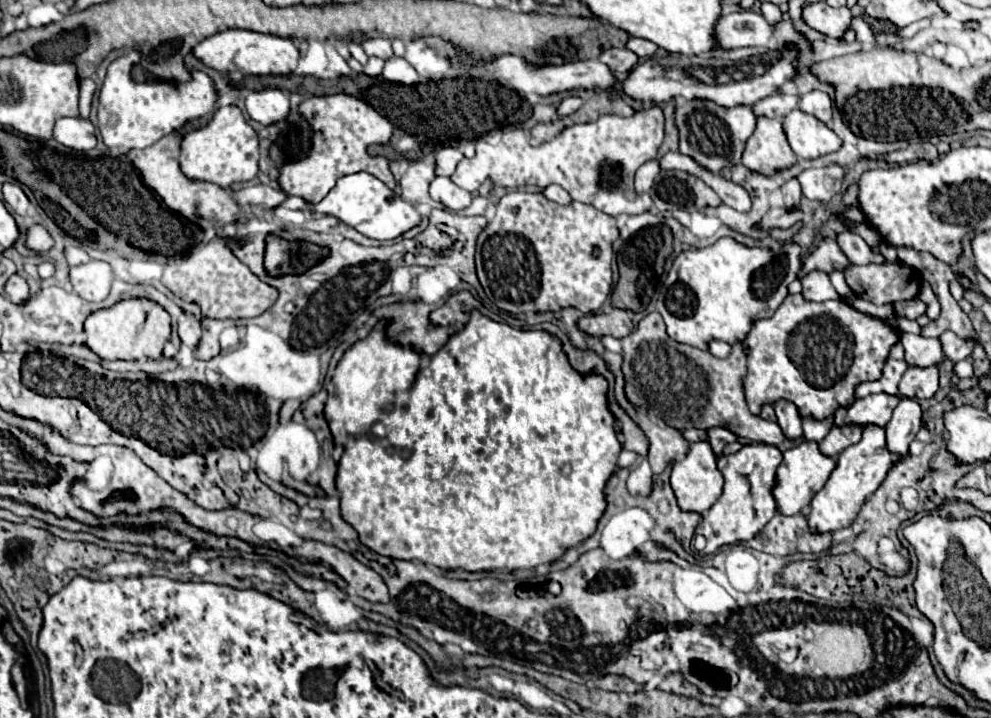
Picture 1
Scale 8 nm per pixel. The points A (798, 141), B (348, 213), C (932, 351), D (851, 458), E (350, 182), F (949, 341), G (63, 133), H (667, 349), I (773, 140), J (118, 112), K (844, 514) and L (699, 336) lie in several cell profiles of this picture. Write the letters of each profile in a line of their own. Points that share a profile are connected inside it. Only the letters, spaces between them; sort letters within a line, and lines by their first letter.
A
B E
C
D K
F
G
H
I
J
L

